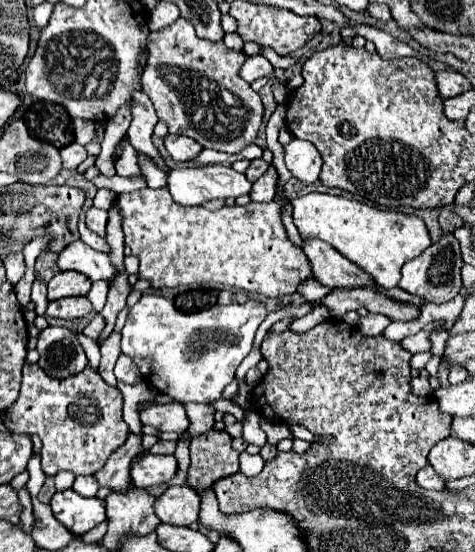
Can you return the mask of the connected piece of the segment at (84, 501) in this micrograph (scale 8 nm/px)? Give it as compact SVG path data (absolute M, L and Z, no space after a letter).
M75 490L57 492L51 500L55 518L75 536L85 534L105 520L105 500L101 498L83 498Z

